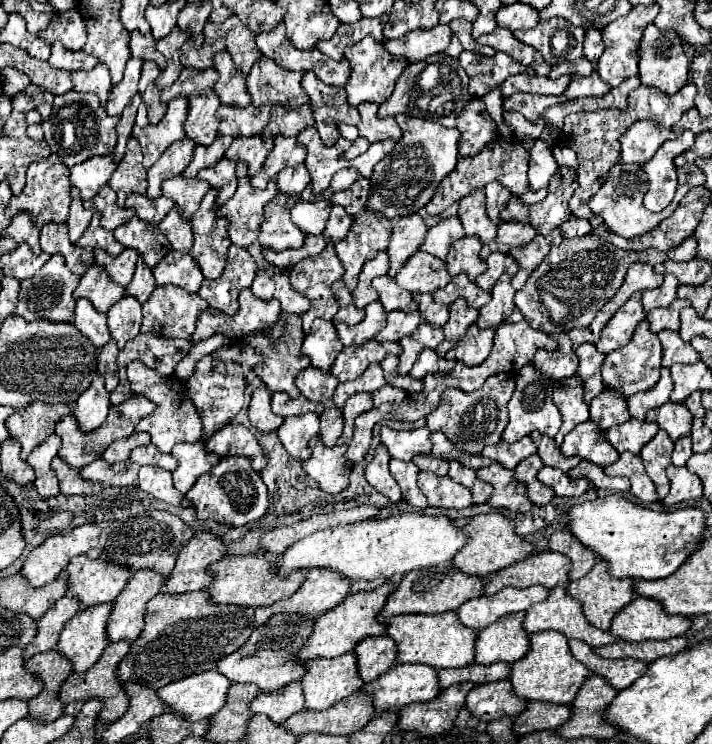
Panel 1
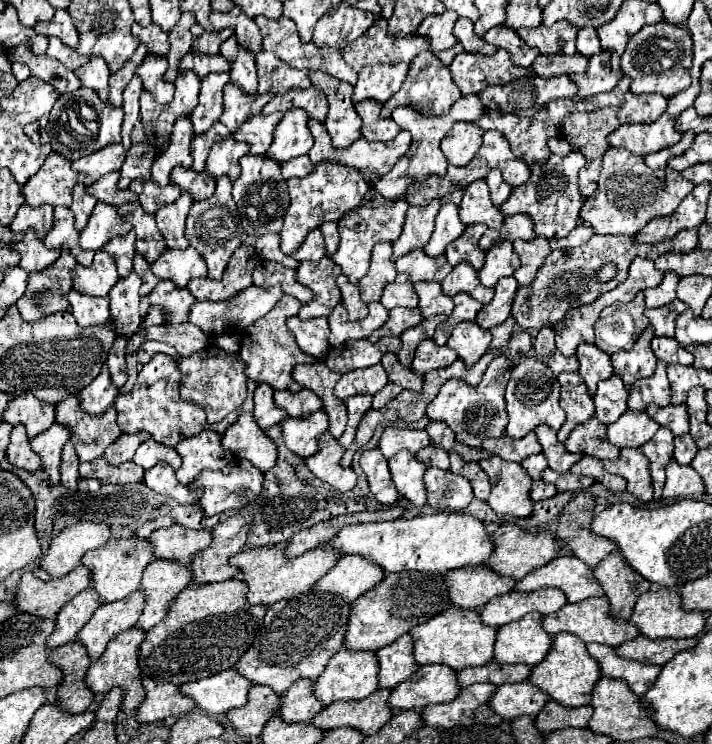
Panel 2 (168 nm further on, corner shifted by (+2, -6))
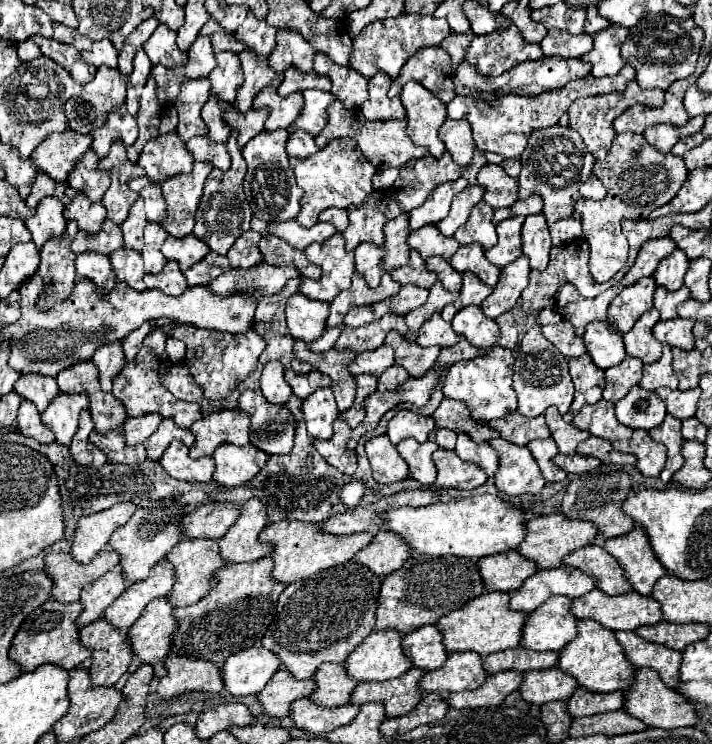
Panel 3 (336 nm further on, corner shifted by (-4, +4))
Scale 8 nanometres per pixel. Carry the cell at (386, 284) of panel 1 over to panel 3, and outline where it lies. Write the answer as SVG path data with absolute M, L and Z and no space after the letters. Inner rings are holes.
M414 250L410 252L410 262L402 268L394 268L390 276L400 284L420 284L422 288L432 288L432 284L438 280L438 276L426 268L426 262Z

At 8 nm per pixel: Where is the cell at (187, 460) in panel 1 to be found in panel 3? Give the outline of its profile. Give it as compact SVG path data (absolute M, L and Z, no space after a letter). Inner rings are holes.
M216 410L200 418L190 426L196 436L196 442L190 448L190 456L194 458L208 456L224 442L246 446L248 426L250 426L250 418L242 410Z

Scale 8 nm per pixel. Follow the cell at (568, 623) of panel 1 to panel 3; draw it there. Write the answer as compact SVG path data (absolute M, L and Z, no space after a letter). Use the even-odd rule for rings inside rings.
M598 588L572 602L574 616L594 618L610 630L636 630L644 624L656 624L662 620L660 604L650 596L628 592L620 596L608 596Z

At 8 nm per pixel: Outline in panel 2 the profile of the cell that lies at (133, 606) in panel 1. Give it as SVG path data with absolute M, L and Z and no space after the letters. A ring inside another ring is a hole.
M164 560L150 562L144 570L138 588L144 594L146 604L134 626L138 626L142 632L148 632L154 624L158 624L164 618L168 602L172 602L172 598L188 584L190 584L190 574L186 566Z

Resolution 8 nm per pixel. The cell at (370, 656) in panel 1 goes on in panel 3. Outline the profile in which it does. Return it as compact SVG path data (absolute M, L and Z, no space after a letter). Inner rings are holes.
M428 624L418 628L418 632L406 634L402 640L402 648L416 668L436 670L448 658L442 640L444 640L442 632L434 624Z

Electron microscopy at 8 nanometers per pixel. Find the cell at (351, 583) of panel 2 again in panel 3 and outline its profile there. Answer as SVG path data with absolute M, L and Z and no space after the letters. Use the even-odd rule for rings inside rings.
M378 530L374 542L356 554L354 562L366 564L374 574L388 576L402 568L402 564L412 556L412 548L402 540L400 534Z

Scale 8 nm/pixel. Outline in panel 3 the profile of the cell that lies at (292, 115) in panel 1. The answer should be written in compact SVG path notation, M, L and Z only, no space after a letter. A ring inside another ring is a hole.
M286 68L284 80L278 86L280 96L288 96L292 92L302 92L306 88L318 88L318 90L330 90L330 78L322 76L318 72L300 72L298 68Z

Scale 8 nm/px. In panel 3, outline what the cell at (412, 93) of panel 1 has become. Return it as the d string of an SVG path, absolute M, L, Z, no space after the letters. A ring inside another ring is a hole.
M440 46L420 48L402 66L400 76L392 82L390 96L398 96L402 86L408 80L416 80L426 90L430 90L436 98L440 98L444 104L448 104L456 96L452 78L454 78L452 60L450 60L450 56L448 56L448 52L444 48L440 48Z

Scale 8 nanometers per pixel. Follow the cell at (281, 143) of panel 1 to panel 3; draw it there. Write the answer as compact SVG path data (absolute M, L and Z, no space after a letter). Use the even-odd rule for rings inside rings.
M316 88L306 90L302 94L304 94L304 110L288 130L294 132L294 130L302 128L302 130L310 132L312 136L316 136L326 126L326 108L336 100L336 96L332 92L322 92Z

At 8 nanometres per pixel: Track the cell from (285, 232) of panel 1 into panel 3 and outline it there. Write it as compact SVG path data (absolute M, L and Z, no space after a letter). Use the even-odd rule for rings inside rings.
M338 138L332 140L326 148L318 150L314 156L308 158L290 158L290 166L296 174L298 188L304 190L300 198L300 214L298 222L306 228L314 226L318 222L318 214L330 206L334 208L348 208L358 206L364 202L364 198L374 190L372 188L372 176L376 168L358 152L358 146L350 138Z

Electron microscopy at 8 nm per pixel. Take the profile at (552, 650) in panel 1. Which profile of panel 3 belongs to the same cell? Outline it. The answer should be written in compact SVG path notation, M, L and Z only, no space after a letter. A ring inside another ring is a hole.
M580 620L578 622L578 636L560 652L558 668L572 674L580 686L592 692L616 692L628 690L634 684L634 672L638 670L634 664L626 662L626 654L618 644L614 630L602 626L596 620Z

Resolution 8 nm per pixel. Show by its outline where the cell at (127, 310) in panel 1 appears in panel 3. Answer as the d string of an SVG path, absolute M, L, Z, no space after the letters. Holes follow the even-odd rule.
M118 248L116 252L110 254L114 274L118 280L130 284L134 290L146 290L146 284L142 280L144 276L144 262L138 250L132 248Z

